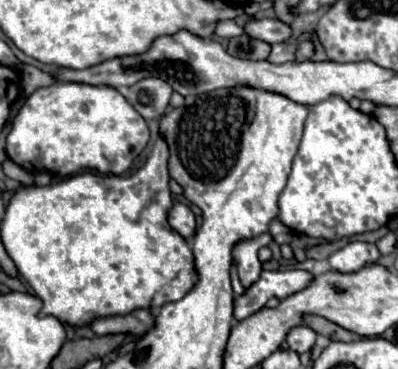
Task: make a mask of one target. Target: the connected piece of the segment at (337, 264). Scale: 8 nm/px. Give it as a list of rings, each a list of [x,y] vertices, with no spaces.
[[[348,243],[346,247],[342,247],[340,251],[336,251],[334,255],[328,257],[328,263],[334,271],[342,271],[342,273],[352,273],[358,271],[360,267],[368,265],[368,263],[376,263],[380,257],[378,249],[374,243]]]

